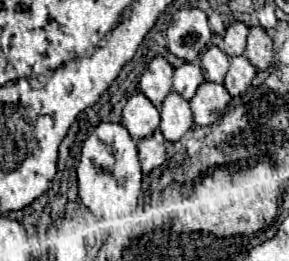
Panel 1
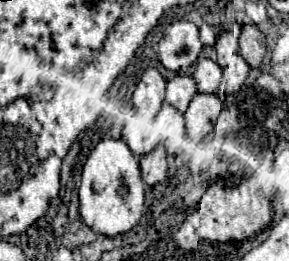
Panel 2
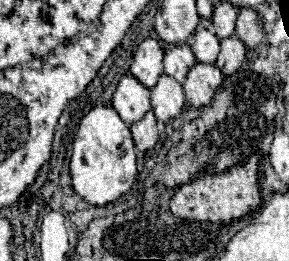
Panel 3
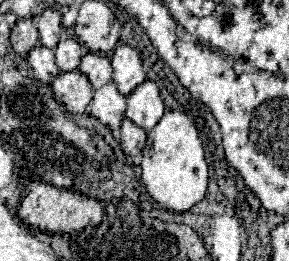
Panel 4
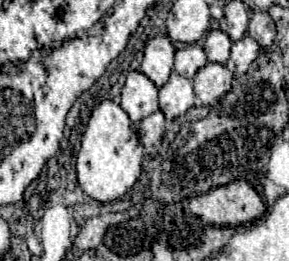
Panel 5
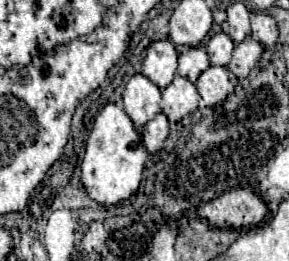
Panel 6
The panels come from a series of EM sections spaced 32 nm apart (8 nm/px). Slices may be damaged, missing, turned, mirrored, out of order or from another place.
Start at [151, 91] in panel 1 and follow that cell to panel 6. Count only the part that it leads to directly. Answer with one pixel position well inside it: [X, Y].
[161, 61]

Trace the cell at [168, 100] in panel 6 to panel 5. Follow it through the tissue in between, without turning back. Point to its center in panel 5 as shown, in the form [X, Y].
[177, 97]

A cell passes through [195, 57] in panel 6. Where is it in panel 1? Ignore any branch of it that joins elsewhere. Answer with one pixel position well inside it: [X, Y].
[187, 79]

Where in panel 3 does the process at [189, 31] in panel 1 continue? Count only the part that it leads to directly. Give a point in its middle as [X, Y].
[177, 19]

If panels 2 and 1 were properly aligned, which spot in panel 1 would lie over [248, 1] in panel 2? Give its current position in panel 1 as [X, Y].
[256, 0]

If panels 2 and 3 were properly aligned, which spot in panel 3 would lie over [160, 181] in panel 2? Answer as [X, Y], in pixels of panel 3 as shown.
[152, 151]

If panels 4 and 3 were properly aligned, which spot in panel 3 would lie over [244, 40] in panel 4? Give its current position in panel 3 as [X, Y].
[29, 34]

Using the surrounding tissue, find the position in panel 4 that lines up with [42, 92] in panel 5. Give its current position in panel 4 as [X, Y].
[243, 99]

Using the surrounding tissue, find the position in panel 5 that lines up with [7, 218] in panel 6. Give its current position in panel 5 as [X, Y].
[2, 210]

